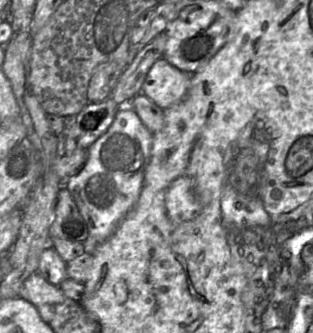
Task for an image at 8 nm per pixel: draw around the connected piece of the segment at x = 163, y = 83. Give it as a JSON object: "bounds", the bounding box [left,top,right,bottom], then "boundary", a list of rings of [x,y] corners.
{"bounds":[141,58,190,109],"boundary":[[[162,58],[150,68],[141,93],[162,109],[167,109],[184,98],[190,83],[190,74],[179,70]]]}

